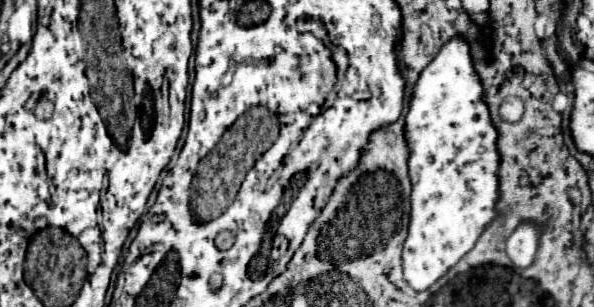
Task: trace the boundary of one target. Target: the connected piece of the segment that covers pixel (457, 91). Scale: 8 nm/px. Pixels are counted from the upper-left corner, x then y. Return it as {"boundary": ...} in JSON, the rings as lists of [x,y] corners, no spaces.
{"boundary":[[[456,36],[448,40],[438,56],[420,74],[410,112],[406,116],[406,140],[410,146],[410,178],[412,178],[412,212],[408,238],[404,242],[404,278],[416,290],[428,290],[440,280],[454,264],[458,264],[476,244],[484,228],[498,218],[496,202],[500,198],[498,166],[500,154],[496,148],[498,130],[492,124],[488,104],[484,102],[484,88],[478,72],[474,70],[470,44],[466,38]]]}

